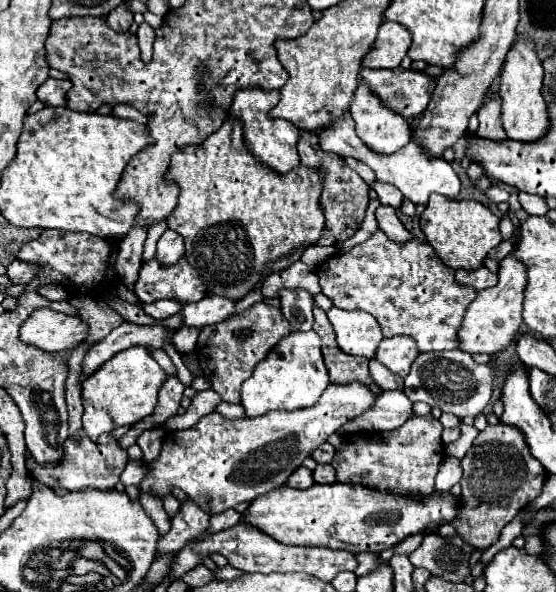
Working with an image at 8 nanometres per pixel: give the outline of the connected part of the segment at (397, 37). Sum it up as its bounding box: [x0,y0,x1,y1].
[361,22,411,68]

